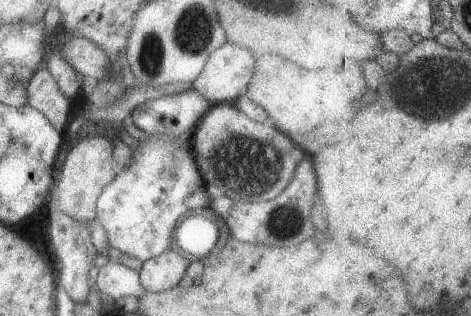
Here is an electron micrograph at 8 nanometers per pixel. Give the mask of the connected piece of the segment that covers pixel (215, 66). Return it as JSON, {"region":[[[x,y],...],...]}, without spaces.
{"region":[[[225,42],[210,53],[210,59],[206,59],[200,75],[191,82],[191,85],[210,105],[228,102],[230,99],[237,99],[236,95],[240,93],[240,89],[248,85],[252,69],[254,69],[254,57],[246,49]]]}

